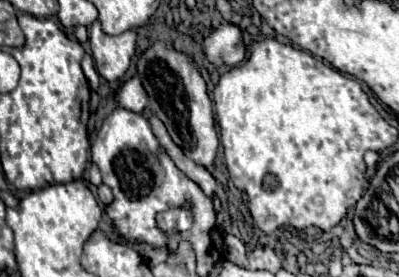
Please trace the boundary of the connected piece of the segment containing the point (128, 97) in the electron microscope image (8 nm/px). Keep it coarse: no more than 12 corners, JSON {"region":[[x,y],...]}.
{"region":[[138,77],[128,79],[116,95],[118,103],[138,115],[148,97]]}

